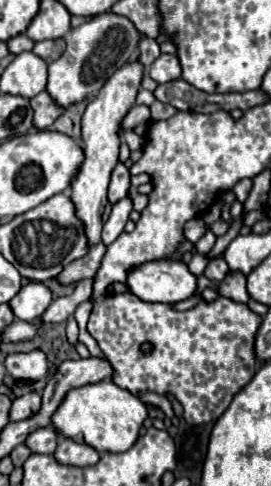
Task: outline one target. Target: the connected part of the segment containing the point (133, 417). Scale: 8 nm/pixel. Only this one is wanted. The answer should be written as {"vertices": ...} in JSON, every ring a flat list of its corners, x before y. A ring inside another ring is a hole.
{"vertices":[[96,382,70,390,54,412,52,426,60,436,78,444,88,444,98,452,126,452,138,440,146,416,146,404,134,394,118,388,114,382]]}

